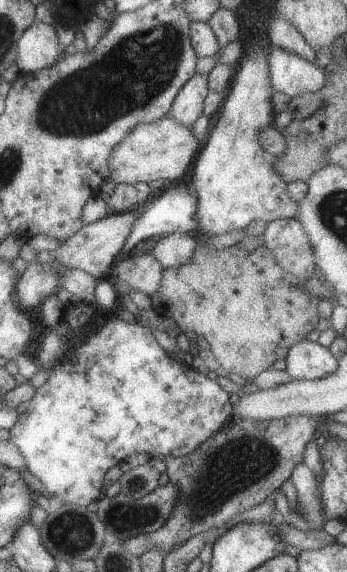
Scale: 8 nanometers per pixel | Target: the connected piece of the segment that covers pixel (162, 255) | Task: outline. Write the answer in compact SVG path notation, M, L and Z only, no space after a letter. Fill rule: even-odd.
M175 233L163 236L151 253L163 269L175 268L191 260L196 246L196 235Z

